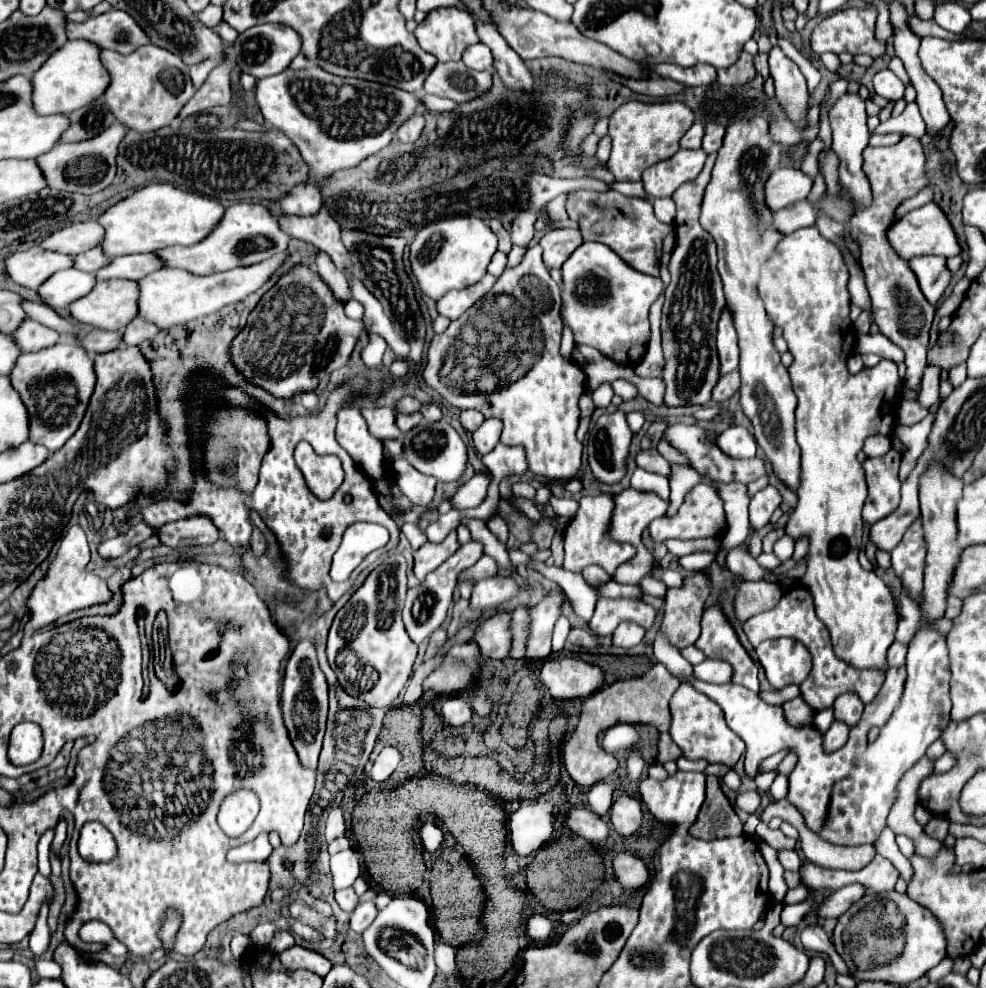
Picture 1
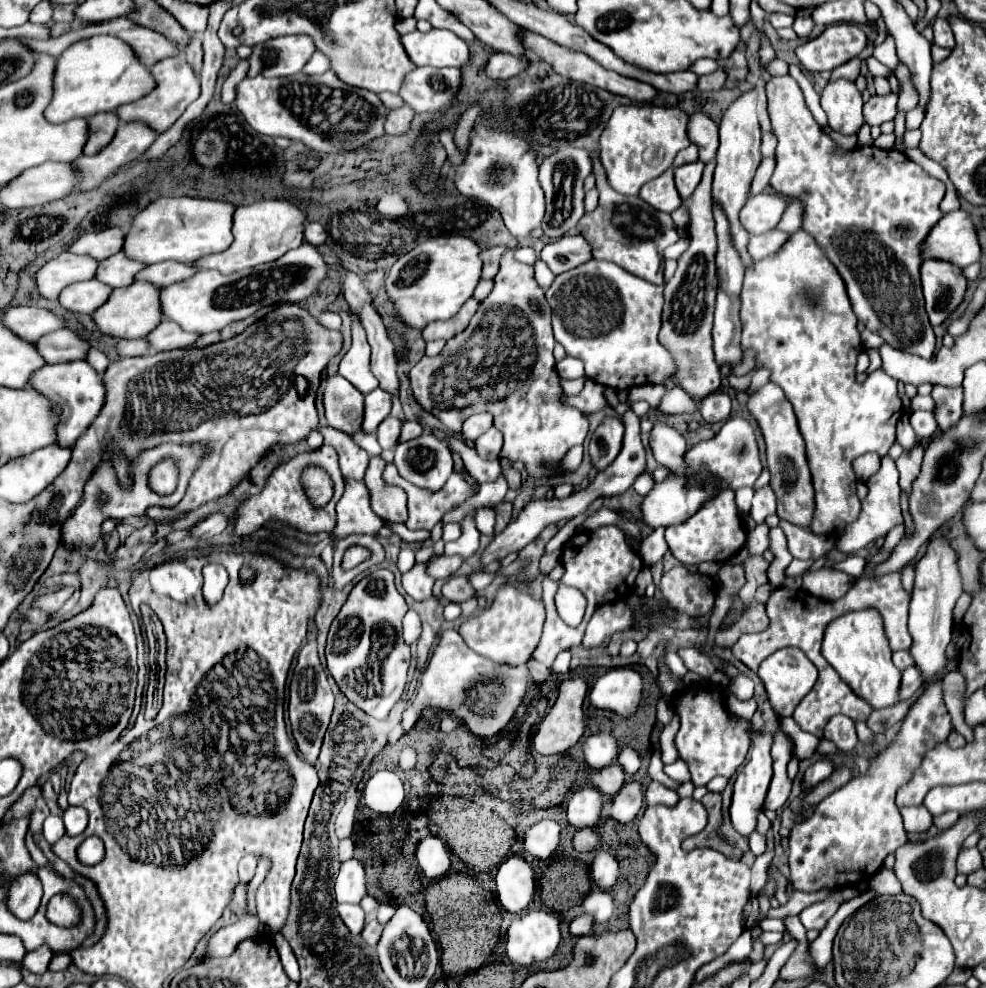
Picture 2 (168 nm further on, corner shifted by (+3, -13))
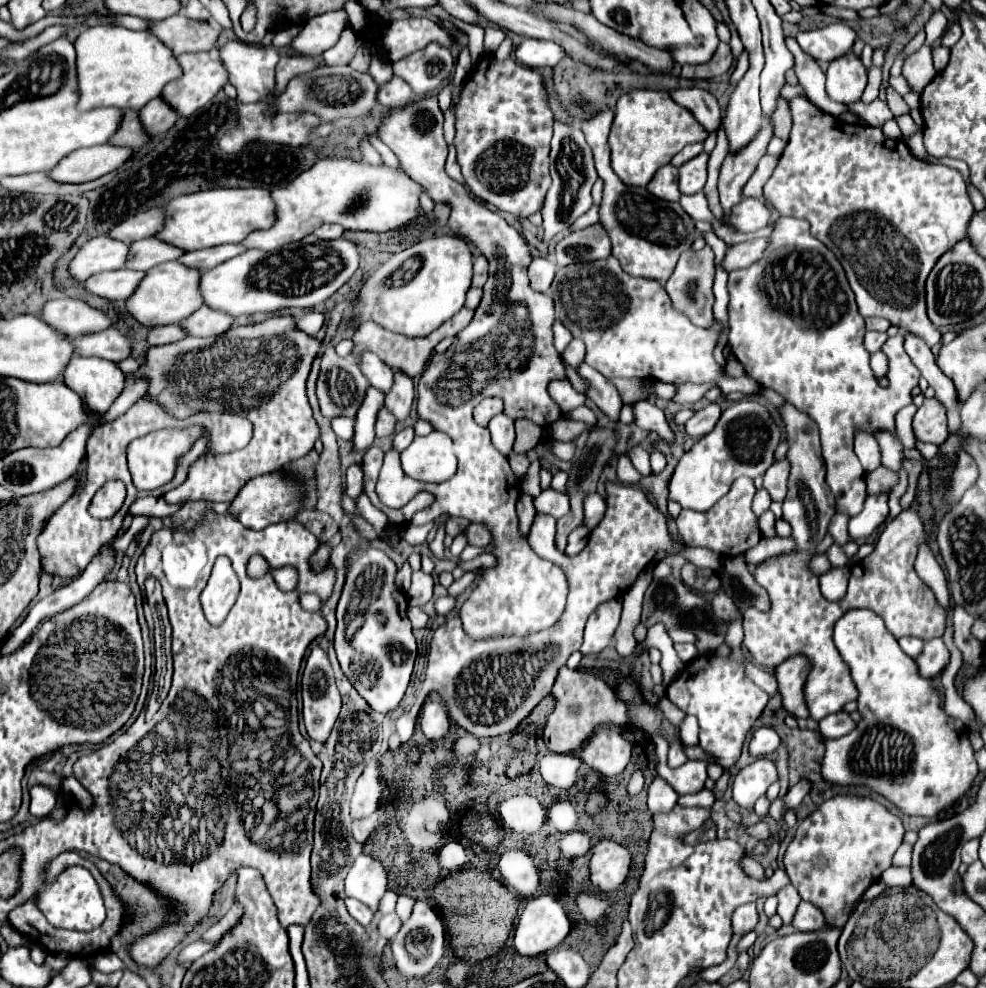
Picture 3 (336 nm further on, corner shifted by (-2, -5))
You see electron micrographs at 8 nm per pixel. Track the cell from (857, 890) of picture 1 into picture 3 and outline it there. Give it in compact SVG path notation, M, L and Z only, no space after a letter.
M802 901L798 905L798 911L794 915L794 921L792 925L798 929L798 931L816 931L816 929L822 929L824 925L824 915L818 907L814 907L812 903L806 903Z

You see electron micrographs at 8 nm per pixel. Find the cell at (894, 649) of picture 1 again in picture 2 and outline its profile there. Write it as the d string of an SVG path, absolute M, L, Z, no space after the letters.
M895 651L893 653L893 663L899 671L905 671L909 665L913 665L913 657L909 651Z

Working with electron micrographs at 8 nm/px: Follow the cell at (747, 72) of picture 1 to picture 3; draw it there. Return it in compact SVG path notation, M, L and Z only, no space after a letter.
M720 43L718 51L714 53L714 57L708 63L684 65L682 67L682 77L686 77L686 79L712 79L712 77L718 77L718 75L722 75L730 69L732 59L734 59L734 55L730 51L730 45Z

